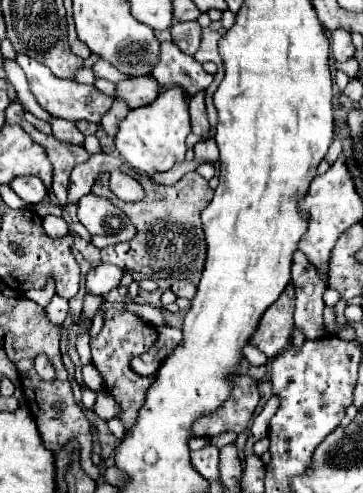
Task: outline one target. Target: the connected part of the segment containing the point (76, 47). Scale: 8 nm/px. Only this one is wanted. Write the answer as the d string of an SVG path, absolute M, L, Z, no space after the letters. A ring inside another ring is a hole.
M72 16L68 18L68 42L70 42L70 48L72 48L72 52L76 56L80 56L80 58L88 58L90 56L88 46L84 46L76 36L76 30L74 30L74 24L72 24Z

